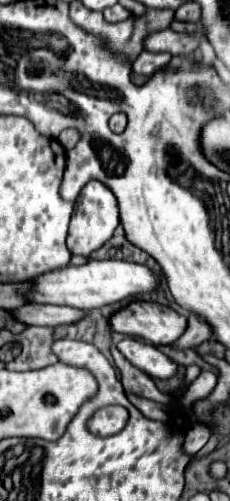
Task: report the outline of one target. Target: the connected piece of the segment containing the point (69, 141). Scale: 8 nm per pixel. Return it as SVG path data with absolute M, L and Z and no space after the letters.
M66 129L66 131L62 131L62 133L58 135L58 141L60 141L62 147L68 151L68 149L72 149L72 147L76 145L76 141L78 141L78 131Z

